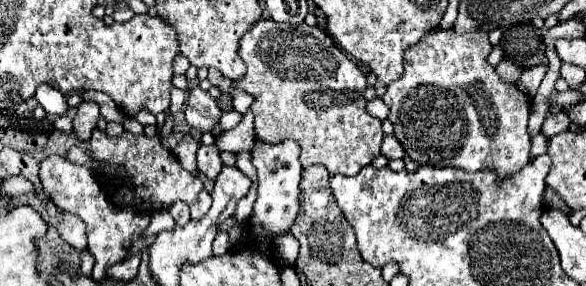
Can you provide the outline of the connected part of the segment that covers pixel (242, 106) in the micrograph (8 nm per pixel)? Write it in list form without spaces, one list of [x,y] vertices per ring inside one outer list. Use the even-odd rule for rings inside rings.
[[[233,88],[233,90],[231,90],[231,94],[233,94],[233,108],[235,108],[237,112],[245,114],[245,112],[249,110],[249,106],[251,106],[253,98],[251,98],[249,94],[245,94],[245,92],[239,92],[237,88]]]

